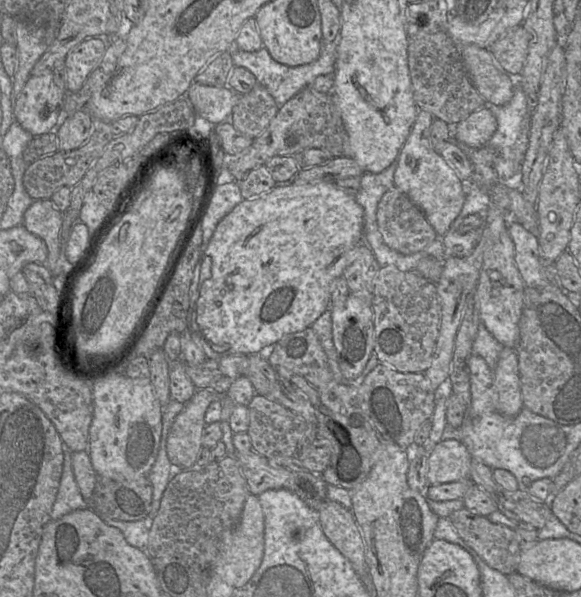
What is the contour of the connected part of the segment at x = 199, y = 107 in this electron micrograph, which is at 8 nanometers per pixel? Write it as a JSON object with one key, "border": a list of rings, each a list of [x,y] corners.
{"border":[[[194,81],[185,96],[197,115],[217,125],[228,120],[241,94],[228,86],[209,86]]]}

